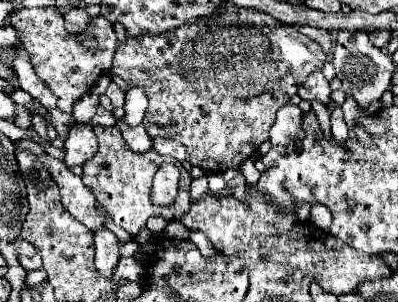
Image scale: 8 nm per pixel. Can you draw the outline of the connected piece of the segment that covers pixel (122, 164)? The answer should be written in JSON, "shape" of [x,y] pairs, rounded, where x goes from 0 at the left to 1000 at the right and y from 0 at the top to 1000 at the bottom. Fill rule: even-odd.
{"shape":[[[234,417],[244,464],[249,464],[249,497],[244,510],[219,530],[209,543],[209,576],[204,596],[209,609],[239,642],[244,669],[259,675],[259,689],[284,715],[289,742],[299,742],[309,762],[319,762],[324,775],[344,781],[359,755],[374,715],[410,715],[420,728],[445,728],[450,709],[475,695],[480,675],[480,649],[475,649],[475,623],[480,623],[480,576],[455,550],[450,530],[430,523],[430,517],[405,517],[389,497],[369,497],[359,510],[339,510],[334,497],[324,497],[319,470],[309,470],[309,450],[299,444],[294,417],[264,424],[264,417]],[[384,510],[394,510],[394,523],[384,523]],[[410,536],[435,536],[450,563],[455,563],[455,596],[450,596],[450,649],[445,649],[445,675],[420,689],[420,695],[399,695],[394,682],[379,682],[379,596],[389,563],[410,543]]]}

